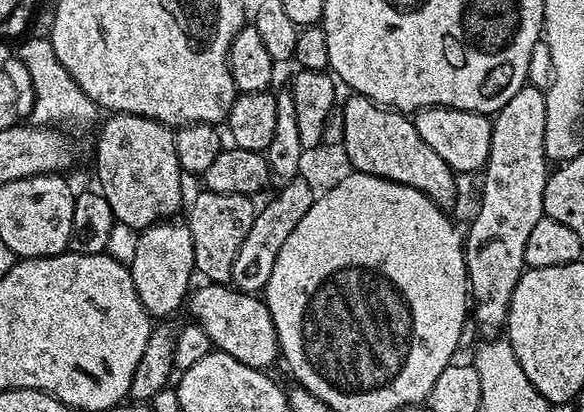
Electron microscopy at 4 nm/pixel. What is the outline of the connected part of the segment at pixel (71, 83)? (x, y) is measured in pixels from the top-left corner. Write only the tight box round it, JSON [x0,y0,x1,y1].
[17,37,97,128]

